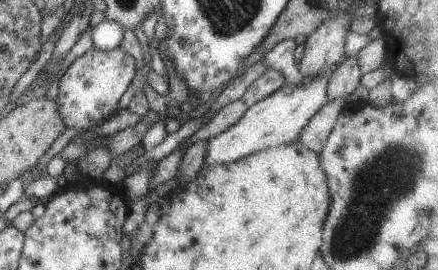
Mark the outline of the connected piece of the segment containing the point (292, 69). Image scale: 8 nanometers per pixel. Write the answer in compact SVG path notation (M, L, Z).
M293 39L280 41L261 59L262 63L266 65L266 69L274 69L282 75L283 84L286 85L300 85L300 83L303 83L298 65L294 61L293 50L295 47Z

